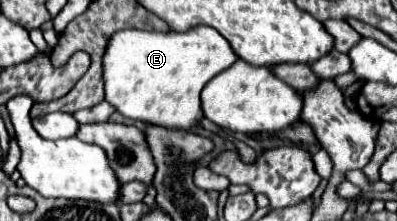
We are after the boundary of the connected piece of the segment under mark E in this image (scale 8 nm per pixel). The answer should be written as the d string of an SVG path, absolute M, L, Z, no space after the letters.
M197 26L189 32L145 32L145 30L121 30L111 36L107 54L103 58L103 80L105 80L105 100L125 118L147 122L163 128L191 130L203 118L203 108L199 94L203 86L237 62L237 54L229 42L209 26Z

